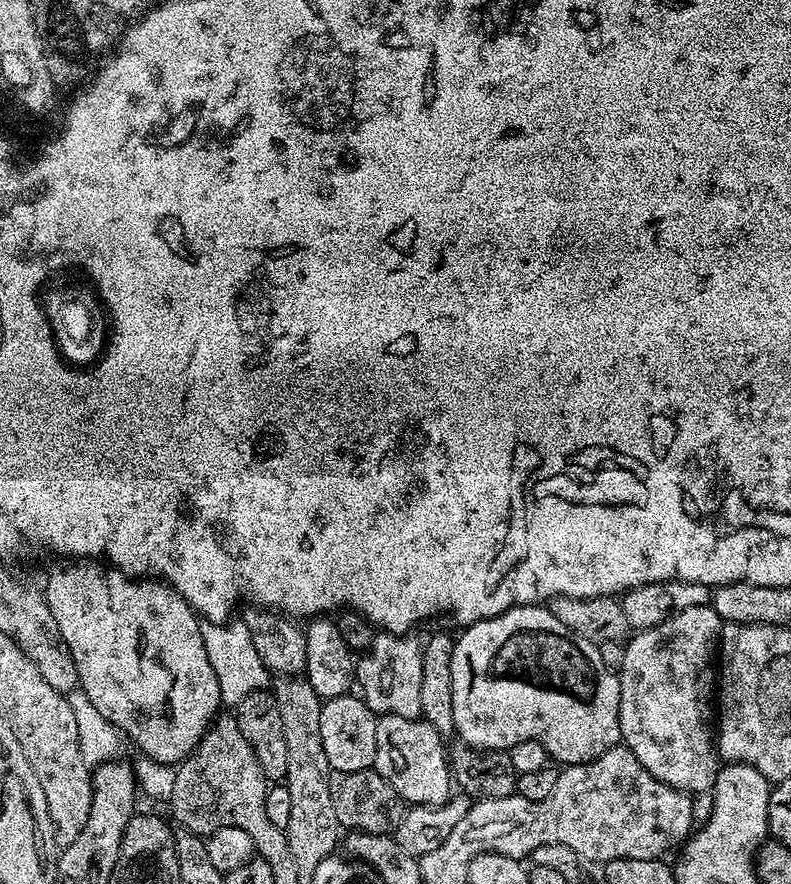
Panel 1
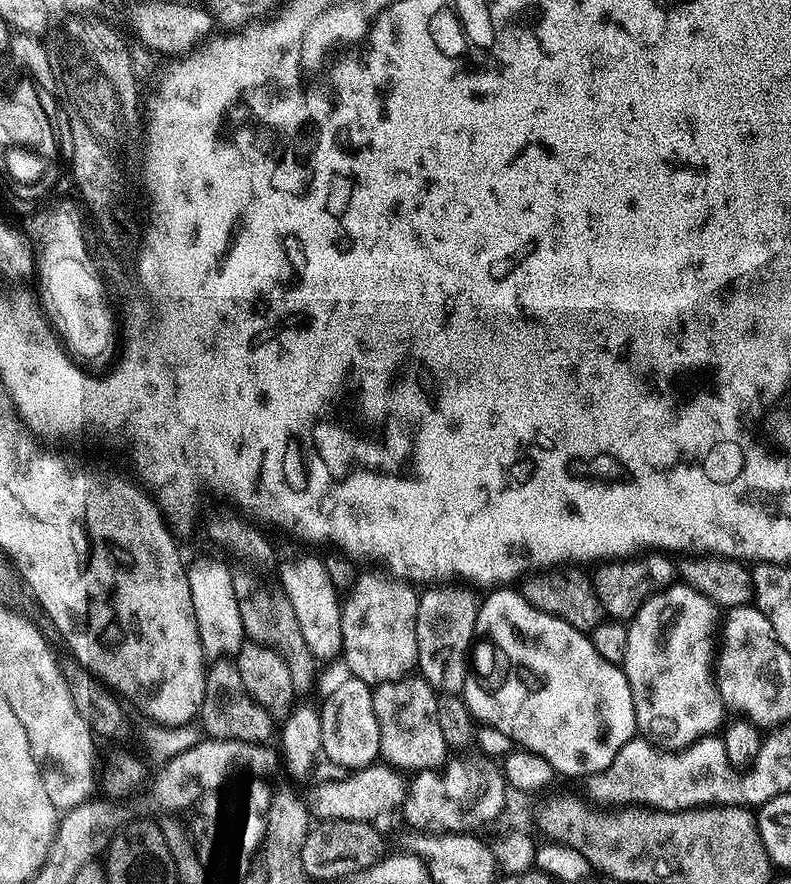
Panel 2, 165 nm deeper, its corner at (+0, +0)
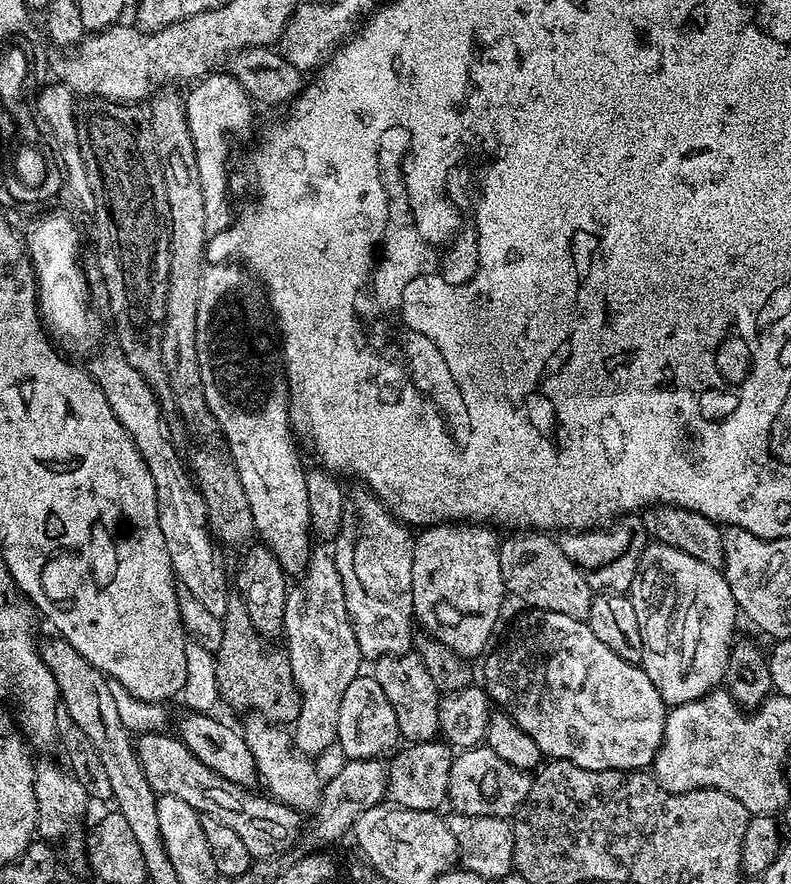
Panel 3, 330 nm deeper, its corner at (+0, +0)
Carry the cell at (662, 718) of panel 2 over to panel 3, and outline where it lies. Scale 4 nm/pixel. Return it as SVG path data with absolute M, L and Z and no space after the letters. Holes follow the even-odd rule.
M652 542L640 556L630 599L634 614L638 614L638 630L642 630L644 653L639 665L650 682L654 682L665 705L694 702L712 689L721 687L728 672L728 659L734 643L732 631L738 617L734 594L730 594L730 586L721 569L706 566L706 562L698 562L698 558L690 558L690 554L682 554L682 550L674 550L674 546Z

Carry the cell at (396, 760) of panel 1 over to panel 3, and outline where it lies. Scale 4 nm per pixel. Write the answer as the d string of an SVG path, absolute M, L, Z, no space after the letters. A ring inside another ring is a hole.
M418 654L383 656L371 665L370 674L378 686L382 686L390 706L394 706L398 730L405 741L421 744L424 740L435 740L440 736L438 706L442 693L434 686L434 678L430 678L430 673L426 671L423 658Z

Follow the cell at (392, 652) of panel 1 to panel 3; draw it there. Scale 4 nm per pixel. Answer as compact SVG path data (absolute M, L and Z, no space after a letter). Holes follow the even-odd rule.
M367 487L348 488L344 497L342 526L334 541L336 569L342 578L346 608L352 616L358 650L365 661L402 656L414 648L412 575L413 533Z

